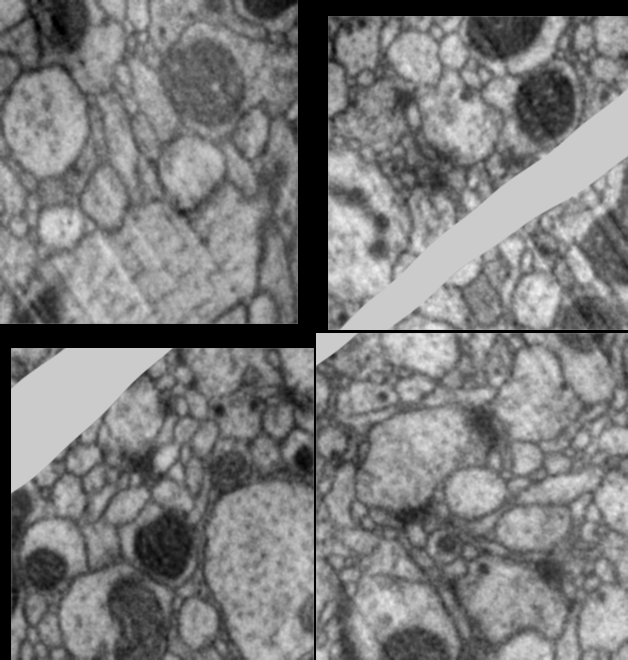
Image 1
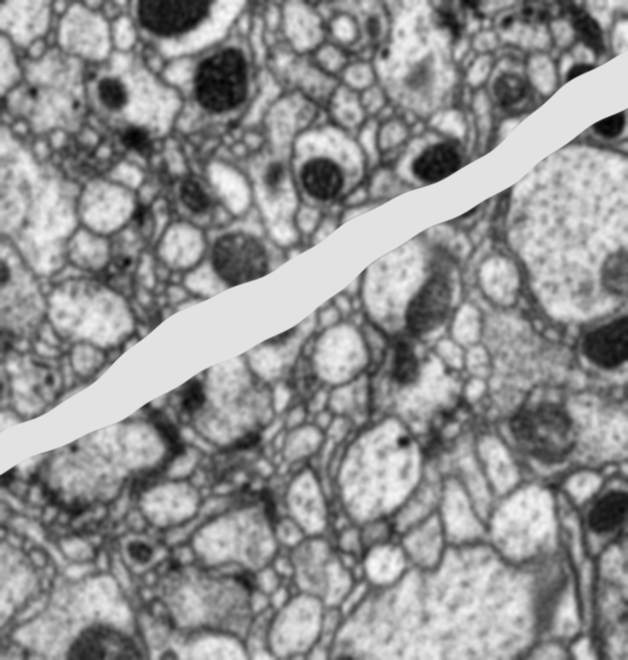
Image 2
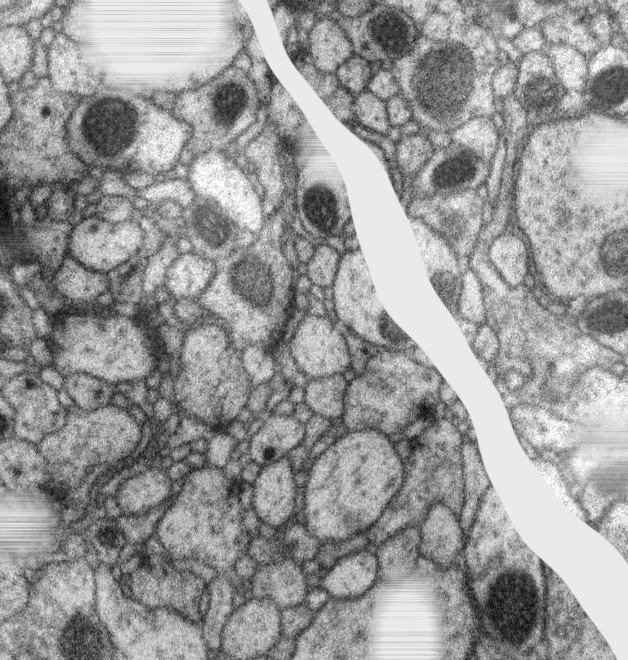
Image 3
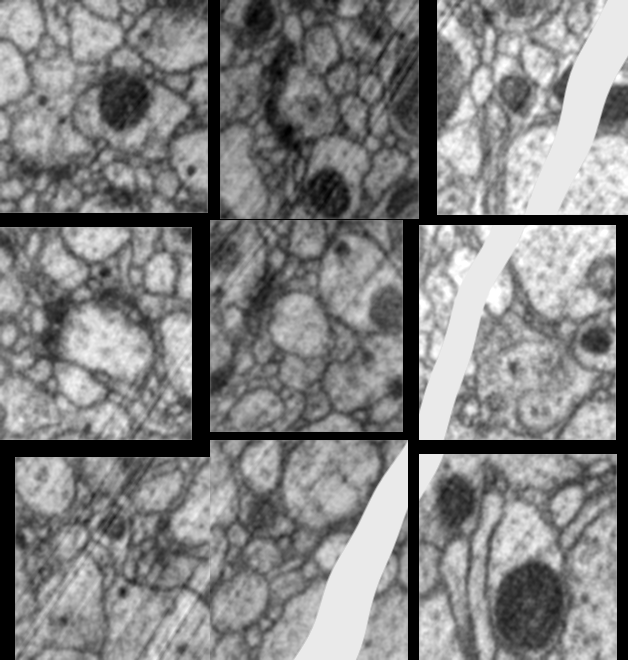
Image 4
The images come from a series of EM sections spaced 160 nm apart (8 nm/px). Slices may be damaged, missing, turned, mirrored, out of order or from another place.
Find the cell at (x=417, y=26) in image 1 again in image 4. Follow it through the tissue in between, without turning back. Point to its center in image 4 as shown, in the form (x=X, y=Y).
(x=103, y=3)

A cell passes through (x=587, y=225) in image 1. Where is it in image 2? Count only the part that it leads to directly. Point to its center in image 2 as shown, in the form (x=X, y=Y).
(x=274, y=194)

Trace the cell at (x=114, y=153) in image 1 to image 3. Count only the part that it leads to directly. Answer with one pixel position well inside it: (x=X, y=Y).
(x=441, y=537)

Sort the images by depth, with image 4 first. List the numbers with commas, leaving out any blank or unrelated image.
4, 3, 2, 1

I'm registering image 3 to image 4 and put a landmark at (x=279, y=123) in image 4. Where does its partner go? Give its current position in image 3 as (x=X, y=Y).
(x=272, y=134)

